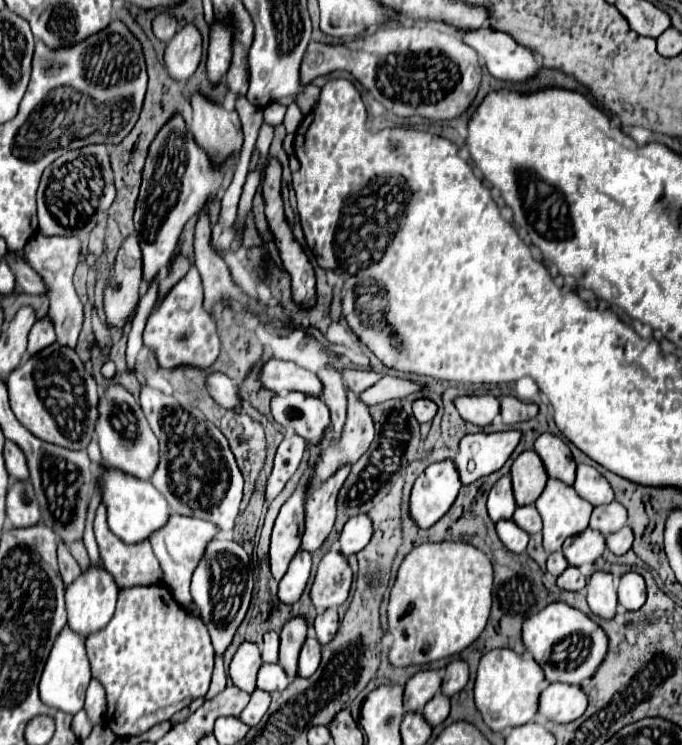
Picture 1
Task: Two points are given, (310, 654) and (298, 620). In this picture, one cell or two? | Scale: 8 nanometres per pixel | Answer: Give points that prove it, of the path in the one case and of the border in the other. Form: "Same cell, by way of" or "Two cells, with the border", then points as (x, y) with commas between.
Two cells, with the border (296, 677), (298, 669), (298, 658), (302, 646), (305, 644), (305, 641), (307, 640), (307, 637), (309, 635)

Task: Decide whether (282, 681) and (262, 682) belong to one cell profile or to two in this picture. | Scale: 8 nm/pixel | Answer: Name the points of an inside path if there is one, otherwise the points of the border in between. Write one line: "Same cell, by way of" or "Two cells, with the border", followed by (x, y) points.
Same cell, by way of (272, 679)

